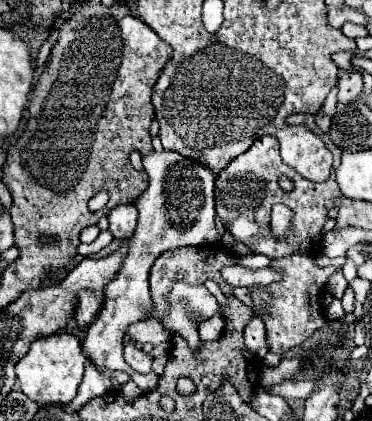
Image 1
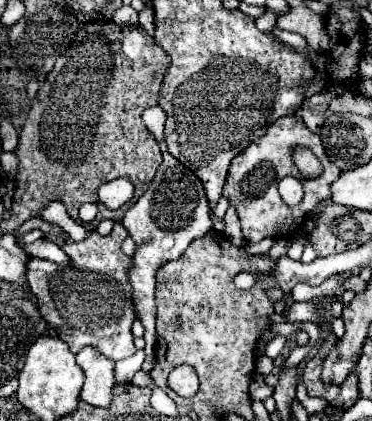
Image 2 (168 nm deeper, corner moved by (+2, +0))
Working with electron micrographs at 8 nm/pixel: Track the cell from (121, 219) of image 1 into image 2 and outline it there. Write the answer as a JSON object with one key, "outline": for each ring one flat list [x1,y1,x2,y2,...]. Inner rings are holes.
{"outline":[[127,229,119,233,111,231,105,237,91,231,81,243,73,243,67,237,63,251,71,257,71,265,45,263,45,259,37,257,27,263,27,281,31,291,37,295,41,315,57,329,59,337,73,353,83,345,91,345,105,357,121,361,137,351,131,335,131,325,135,321,135,313,131,309,131,285,127,285,127,265,131,263,131,257,121,251,125,237]]}

